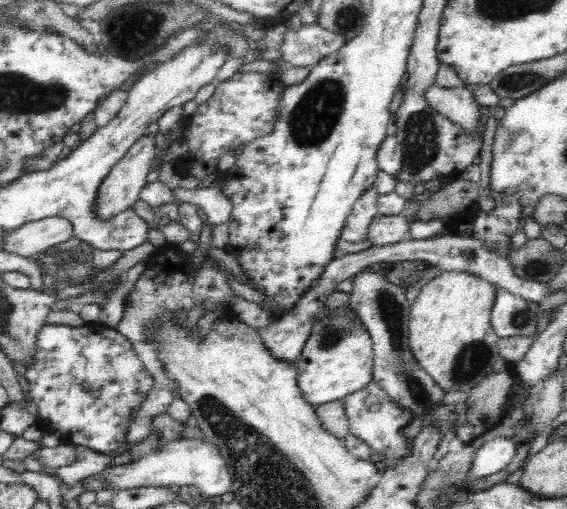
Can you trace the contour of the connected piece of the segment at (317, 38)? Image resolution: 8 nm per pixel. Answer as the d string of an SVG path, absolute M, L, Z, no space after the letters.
M301 24L295 30L285 30L283 43L279 46L279 58L291 67L312 67L316 65L322 58L339 51L346 43L345 38L339 34L334 34L317 24Z

